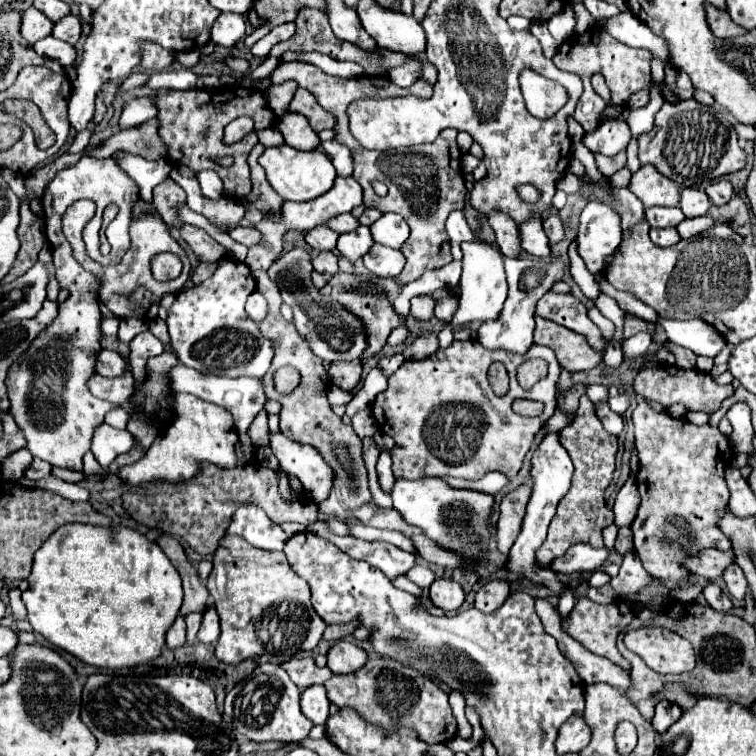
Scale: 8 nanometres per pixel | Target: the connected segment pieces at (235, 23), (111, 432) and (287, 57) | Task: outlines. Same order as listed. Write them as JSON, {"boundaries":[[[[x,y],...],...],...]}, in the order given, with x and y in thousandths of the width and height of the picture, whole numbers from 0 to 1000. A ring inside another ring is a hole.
{"boundaries":[[[[292,17],[279,36],[279,54],[295,62],[308,62],[324,46],[324,25],[311,17]]],[[[142,560],[131,562],[126,567],[126,575],[123,575],[123,589],[120,589],[120,597],[126,602],[126,607],[131,610],[138,620],[136,631],[143,628],[143,616],[149,611],[149,607],[160,599],[168,599],[173,594],[179,594],[184,589],[181,578],[173,575],[168,567],[165,570],[157,570],[157,567],[149,567],[144,565]]],[[[378,67],[373,73],[373,78],[377,81],[399,81],[414,85],[422,89],[433,98],[451,102],[451,103],[467,103],[480,98],[480,90],[470,82],[451,82],[439,78],[434,73],[422,70],[419,67],[413,69],[388,69]]]]}

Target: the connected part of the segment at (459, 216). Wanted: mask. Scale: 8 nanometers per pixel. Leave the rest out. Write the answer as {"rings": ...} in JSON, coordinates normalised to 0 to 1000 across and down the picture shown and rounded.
{"rings":[[[599,278],[590,291],[590,306],[597,323],[597,335],[602,344],[611,339],[610,321],[615,319],[631,319],[634,316],[622,303],[611,278]]]}

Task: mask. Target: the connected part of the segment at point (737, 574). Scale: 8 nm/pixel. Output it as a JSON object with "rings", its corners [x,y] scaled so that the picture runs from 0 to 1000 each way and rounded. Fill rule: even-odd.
{"rings":[[[975,746],[966,747],[955,763],[962,774],[963,783],[976,794],[984,792],[989,783],[989,771],[983,755]]]}

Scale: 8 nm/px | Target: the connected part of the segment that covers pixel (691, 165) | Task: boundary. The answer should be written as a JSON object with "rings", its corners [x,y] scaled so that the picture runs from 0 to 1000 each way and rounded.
{"rings":[[[898,134],[893,139],[880,136],[872,149],[866,152],[866,168],[861,176],[853,176],[845,181],[845,213],[861,216],[874,231],[882,231],[893,242],[903,247],[935,247],[938,239],[964,231],[972,226],[980,226],[985,221],[985,200],[975,192],[975,179],[972,179],[972,165],[964,163],[962,152],[951,147],[948,142],[930,139],[925,134]]]}

